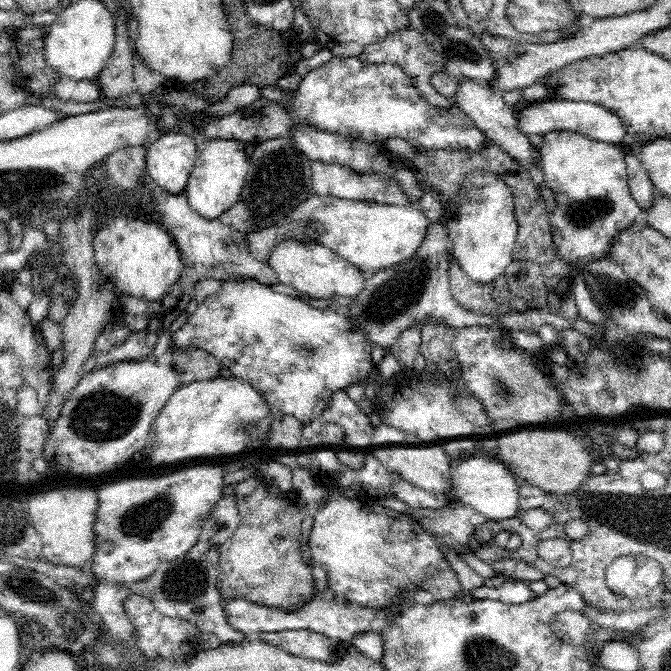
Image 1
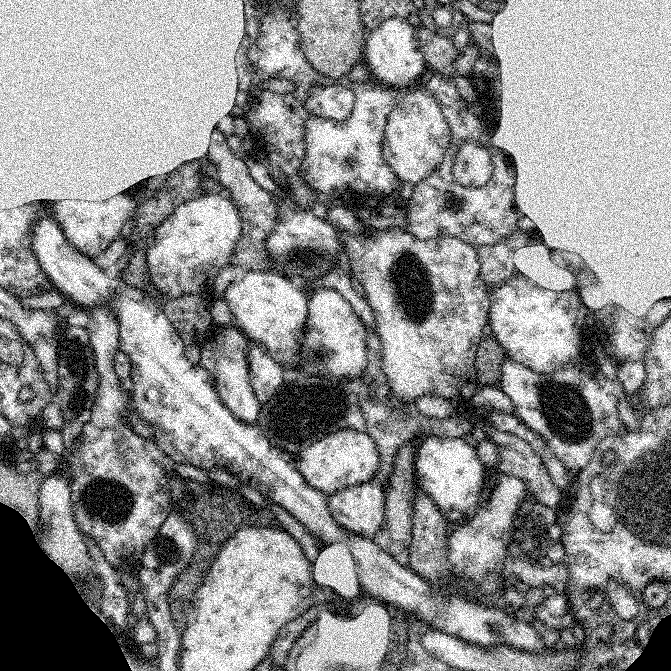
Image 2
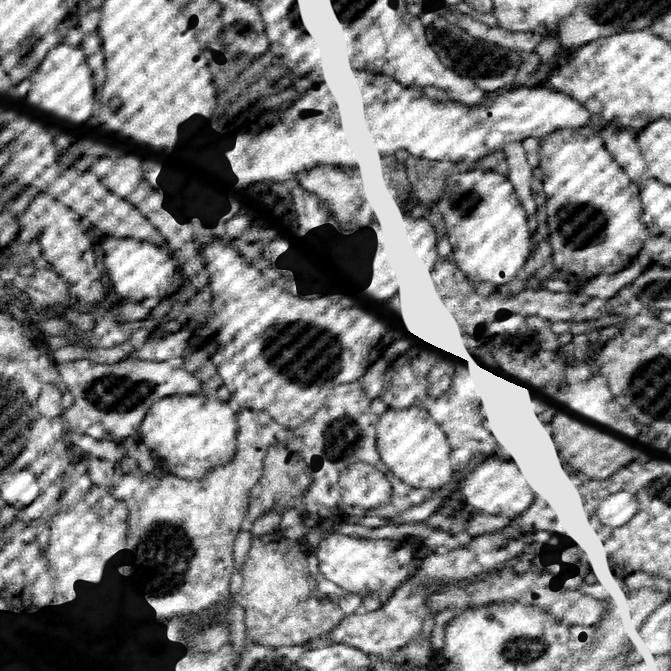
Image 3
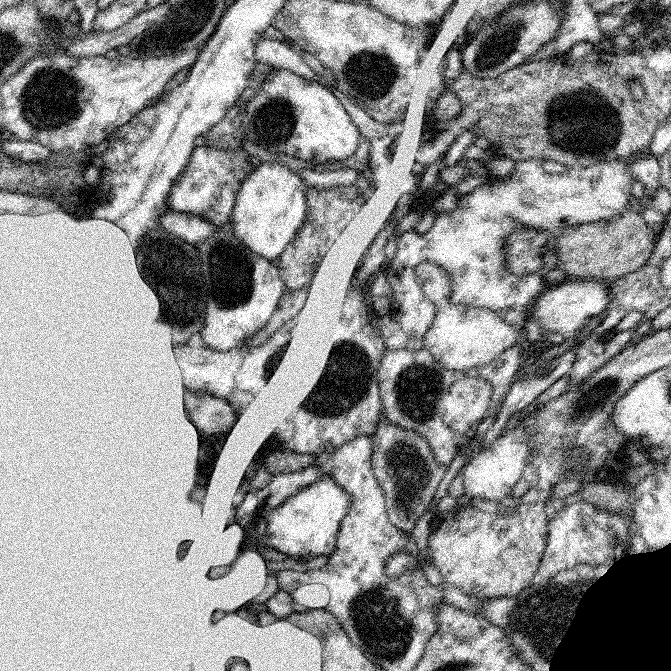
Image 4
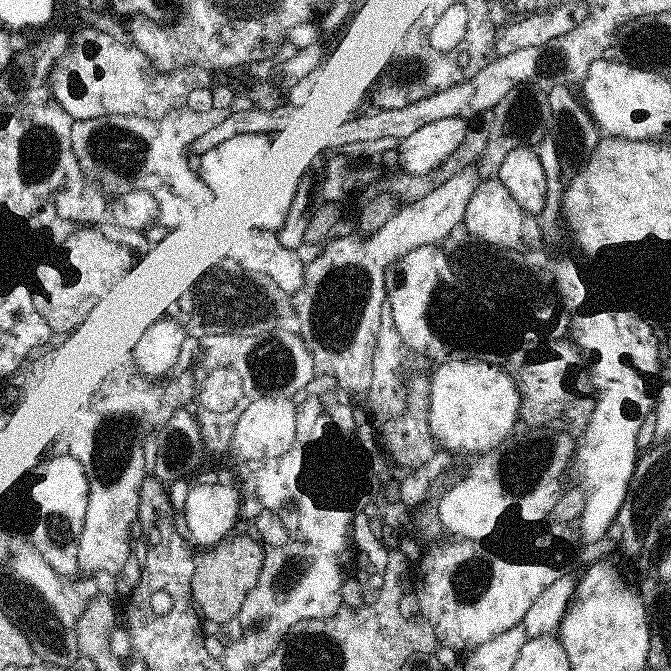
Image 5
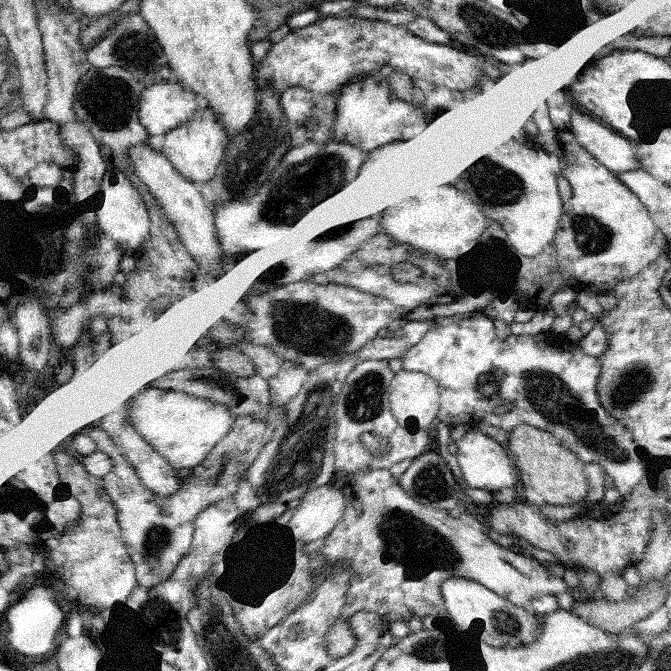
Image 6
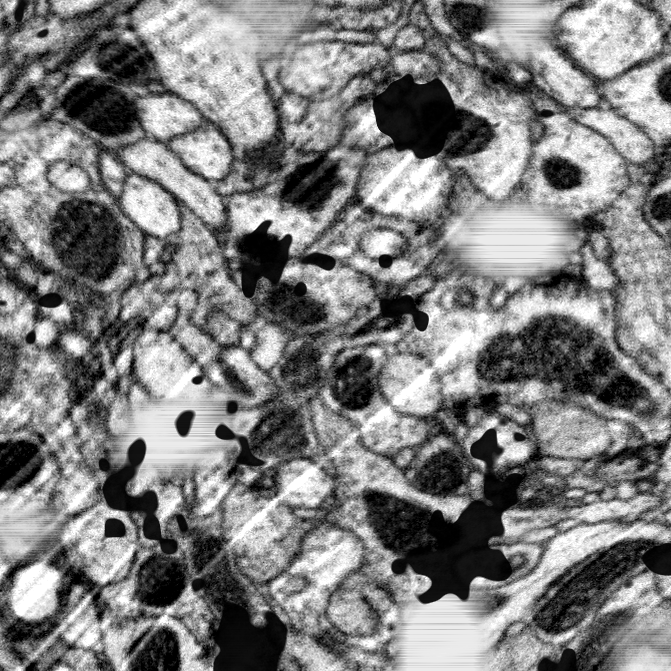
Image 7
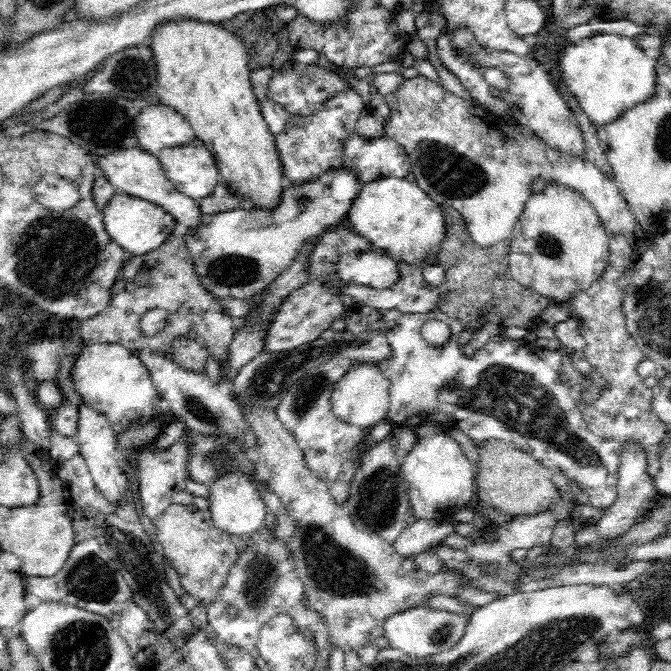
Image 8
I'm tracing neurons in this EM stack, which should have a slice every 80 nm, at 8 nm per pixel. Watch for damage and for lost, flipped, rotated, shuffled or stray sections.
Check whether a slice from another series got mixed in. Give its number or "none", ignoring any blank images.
none

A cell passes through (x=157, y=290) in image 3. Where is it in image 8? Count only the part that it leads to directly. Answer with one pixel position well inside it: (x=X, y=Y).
(x=141, y=225)

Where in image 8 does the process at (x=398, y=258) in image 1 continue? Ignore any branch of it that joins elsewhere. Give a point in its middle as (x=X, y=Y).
(x=396, y=215)

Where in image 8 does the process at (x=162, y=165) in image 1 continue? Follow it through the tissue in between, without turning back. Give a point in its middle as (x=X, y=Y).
(x=159, y=127)

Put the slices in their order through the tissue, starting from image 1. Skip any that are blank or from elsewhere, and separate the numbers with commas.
1, 2, 3, 4, 5, 6, 7, 8

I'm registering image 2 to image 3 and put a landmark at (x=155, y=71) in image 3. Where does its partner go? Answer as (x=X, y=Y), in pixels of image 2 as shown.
(x=247, y=591)

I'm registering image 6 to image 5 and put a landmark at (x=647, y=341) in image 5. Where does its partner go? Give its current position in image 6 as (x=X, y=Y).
(x=329, y=25)

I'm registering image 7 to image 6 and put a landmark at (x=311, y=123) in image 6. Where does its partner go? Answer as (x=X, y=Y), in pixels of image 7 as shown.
(x=313, y=133)

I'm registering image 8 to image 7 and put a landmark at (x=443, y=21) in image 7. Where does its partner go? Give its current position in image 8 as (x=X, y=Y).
(x=430, y=62)

